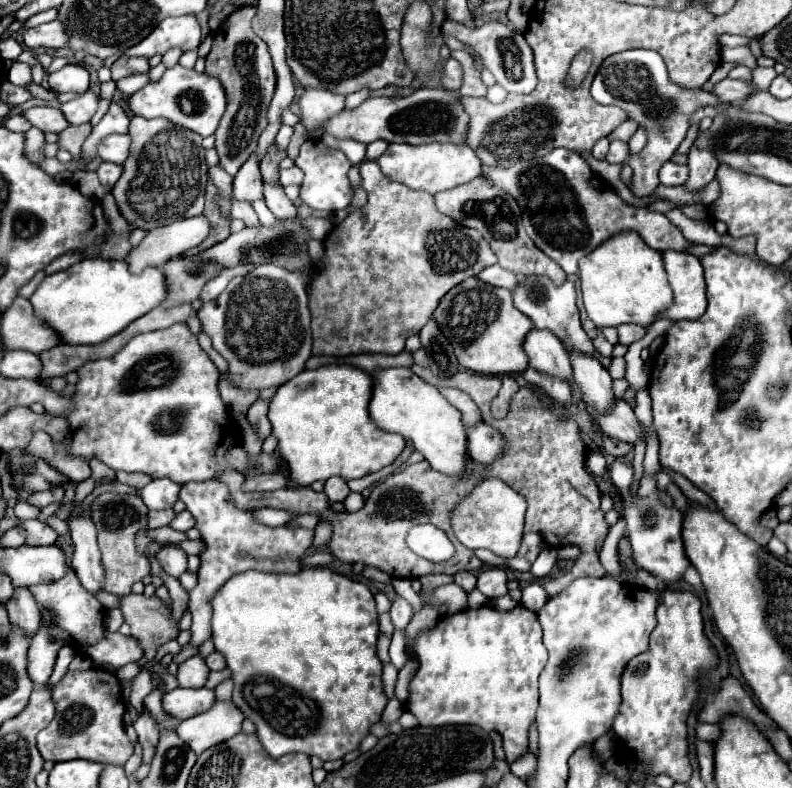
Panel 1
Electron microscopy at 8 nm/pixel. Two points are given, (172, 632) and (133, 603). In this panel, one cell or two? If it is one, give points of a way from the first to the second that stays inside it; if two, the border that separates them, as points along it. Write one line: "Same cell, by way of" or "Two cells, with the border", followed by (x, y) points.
Same cell, by way of (152, 616)

